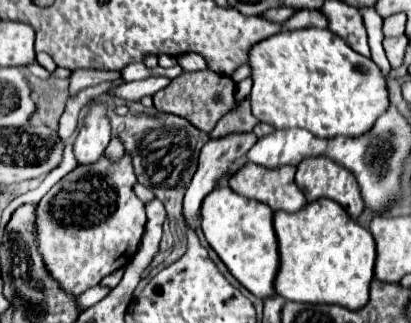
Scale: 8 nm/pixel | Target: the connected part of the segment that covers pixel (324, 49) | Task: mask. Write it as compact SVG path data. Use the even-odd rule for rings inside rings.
M330 30L280 32L252 48L252 114L274 128L304 128L320 138L358 138L390 108L388 80L366 56L352 52Z

